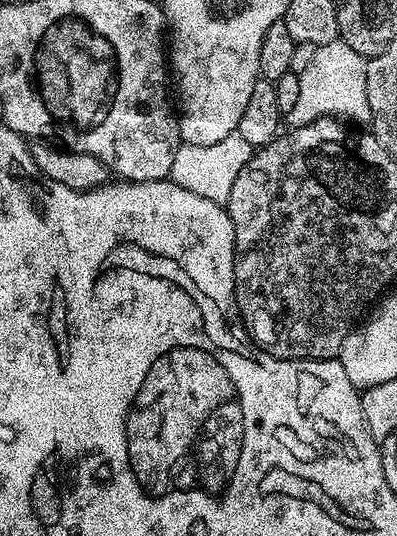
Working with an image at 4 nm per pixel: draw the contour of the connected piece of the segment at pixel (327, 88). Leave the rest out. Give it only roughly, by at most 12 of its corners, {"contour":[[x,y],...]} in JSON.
{"contour":[[340,39],[299,75],[290,126],[371,122],[367,59]]}

